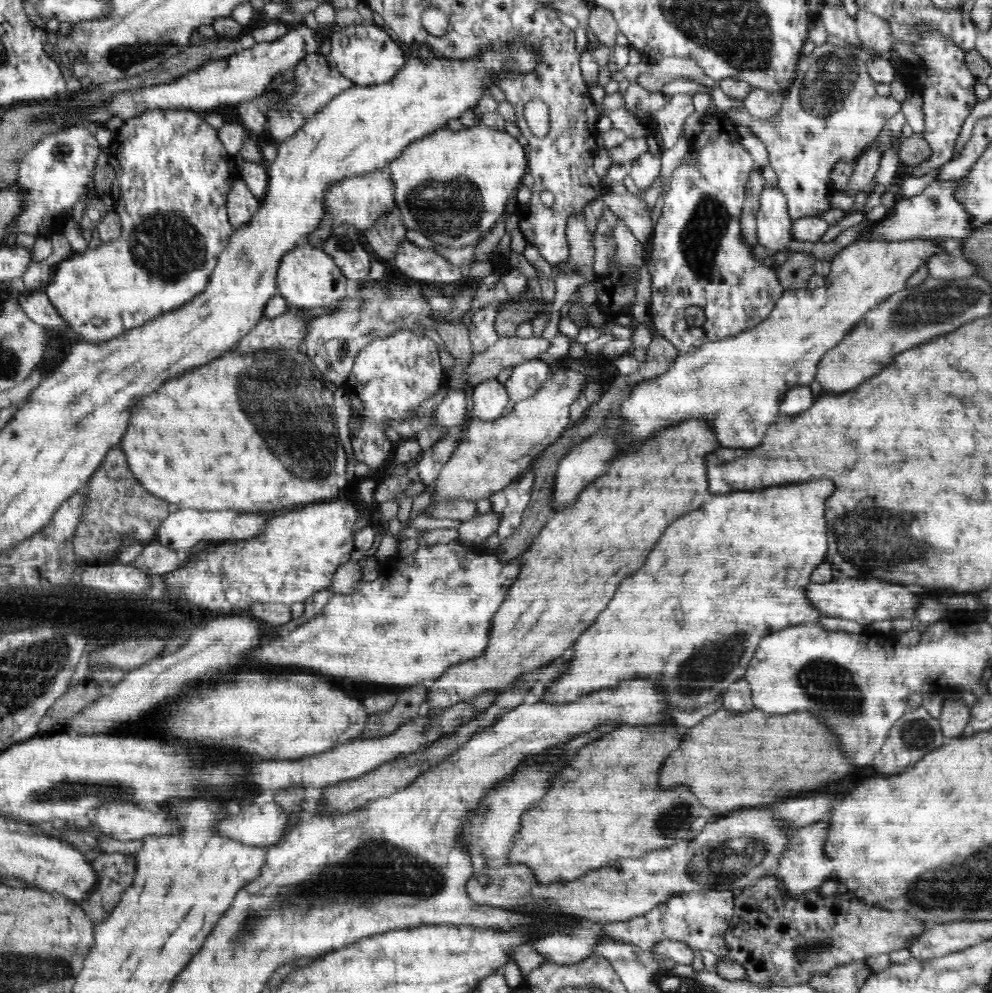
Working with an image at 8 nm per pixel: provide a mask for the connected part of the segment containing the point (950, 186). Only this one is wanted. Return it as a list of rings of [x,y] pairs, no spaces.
[[[960,178],[948,180],[948,182],[930,183],[920,195],[909,199],[897,200],[895,205],[878,224],[874,224],[870,231],[865,233],[864,238],[885,238],[885,240],[906,240],[908,238],[933,238],[934,240],[954,238],[961,242],[975,229],[971,224],[971,216],[965,210],[965,206],[955,198],[955,192],[959,187]]]

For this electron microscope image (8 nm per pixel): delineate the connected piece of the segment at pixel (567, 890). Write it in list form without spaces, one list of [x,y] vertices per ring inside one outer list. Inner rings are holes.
[[[752,808],[734,812],[718,824],[705,824],[696,839],[682,840],[674,848],[650,852],[642,860],[618,860],[602,872],[590,872],[573,880],[574,884],[534,884],[528,868],[494,866],[493,883],[480,884],[475,875],[468,880],[468,896],[486,909],[510,910],[522,904],[543,906],[540,914],[565,912],[575,920],[624,921],[650,912],[668,897],[692,889],[729,889],[739,891],[756,881],[785,858],[794,830],[776,809]]]

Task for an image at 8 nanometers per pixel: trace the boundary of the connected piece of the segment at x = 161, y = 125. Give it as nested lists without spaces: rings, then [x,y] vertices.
[[[189,109],[147,110],[146,113],[142,113],[140,116],[134,116],[134,118],[124,121],[124,125],[108,147],[107,154],[110,157],[114,171],[116,171],[116,179],[108,192],[113,199],[114,211],[121,218],[121,236],[116,241],[102,243],[98,248],[73,252],[68,259],[56,265],[50,282],[44,287],[44,292],[56,309],[56,312],[63,318],[65,324],[77,334],[78,342],[84,343],[112,340],[112,338],[126,330],[141,327],[143,324],[156,319],[157,316],[164,315],[165,312],[176,310],[189,303],[206,288],[210,275],[217,265],[218,257],[224,252],[224,249],[229,244],[230,237],[236,230],[229,223],[226,203],[227,194],[230,192],[234,182],[240,177],[240,171],[235,164],[235,155],[230,154],[226,147],[222,145],[222,142],[218,139],[217,130],[208,124],[204,116],[200,116],[200,114],[196,114],[195,111],[190,111]]]

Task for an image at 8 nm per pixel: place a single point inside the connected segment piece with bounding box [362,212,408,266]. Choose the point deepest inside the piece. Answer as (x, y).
(385, 237)

